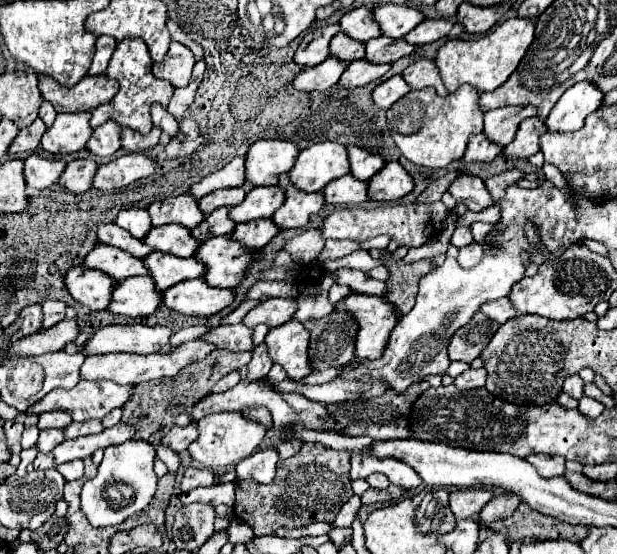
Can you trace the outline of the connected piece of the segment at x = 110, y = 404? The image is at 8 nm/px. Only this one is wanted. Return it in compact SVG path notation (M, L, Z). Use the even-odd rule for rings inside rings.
M79 381L73 389L53 389L53 393L47 393L41 401L37 401L37 407L29 407L27 413L45 413L45 411L65 411L71 415L73 421L87 421L87 419L103 419L111 409L123 407L135 385L117 385L113 381Z

